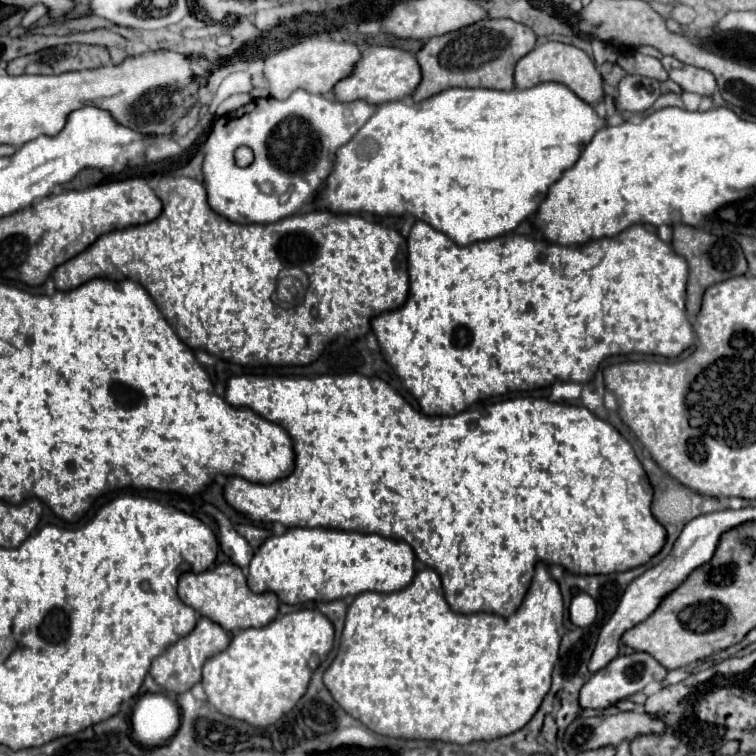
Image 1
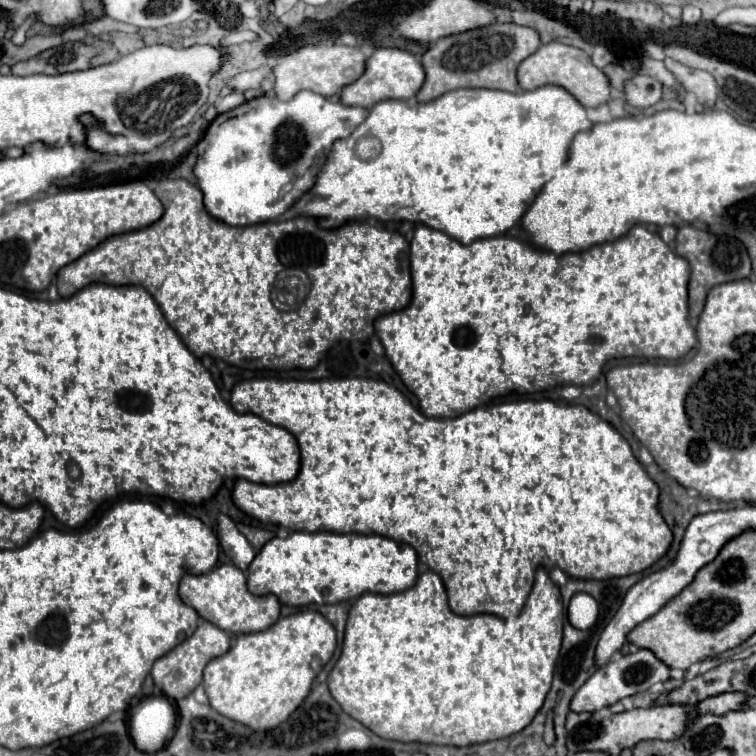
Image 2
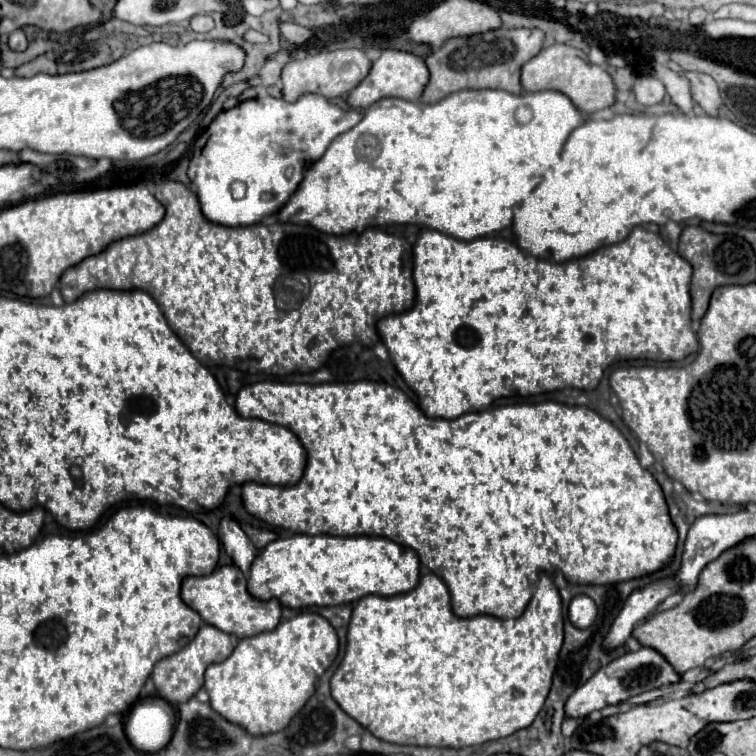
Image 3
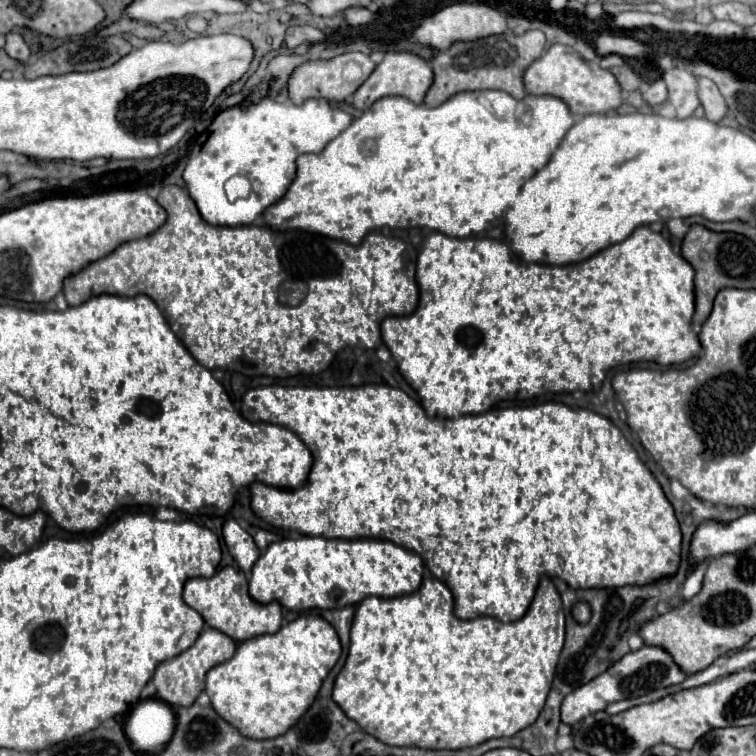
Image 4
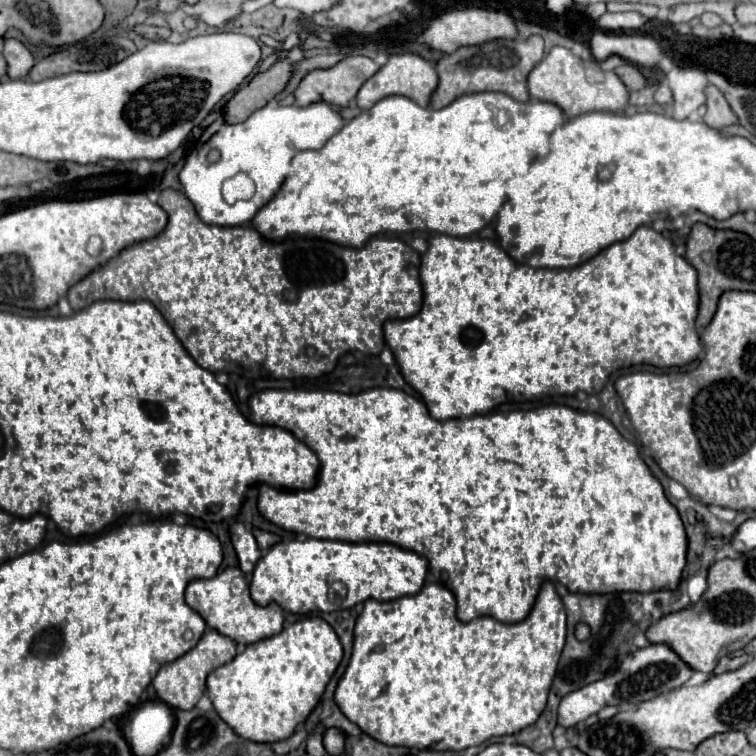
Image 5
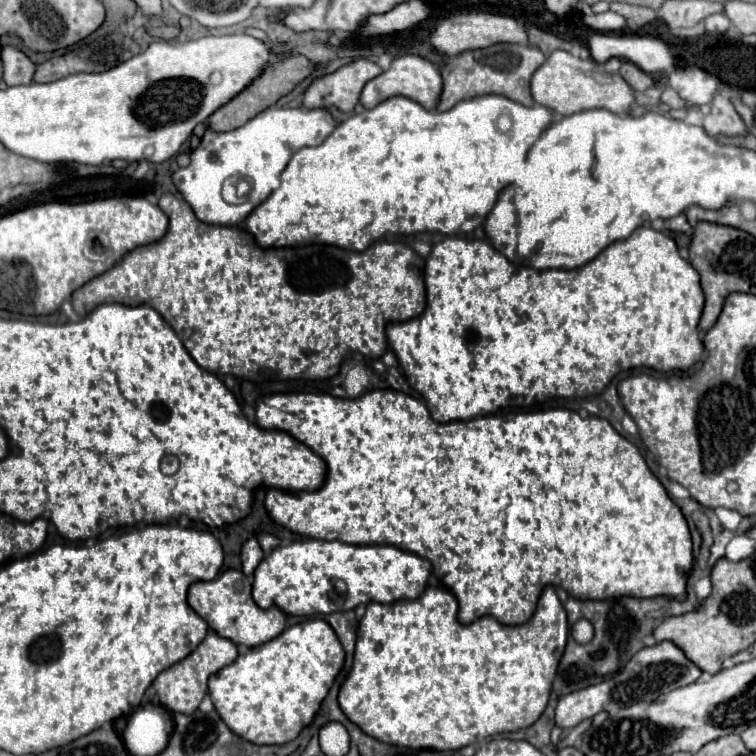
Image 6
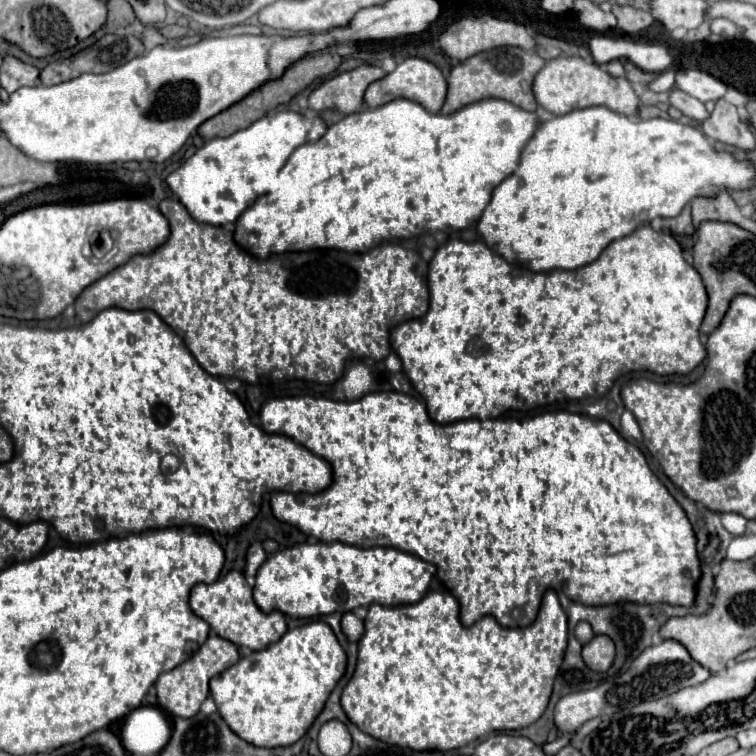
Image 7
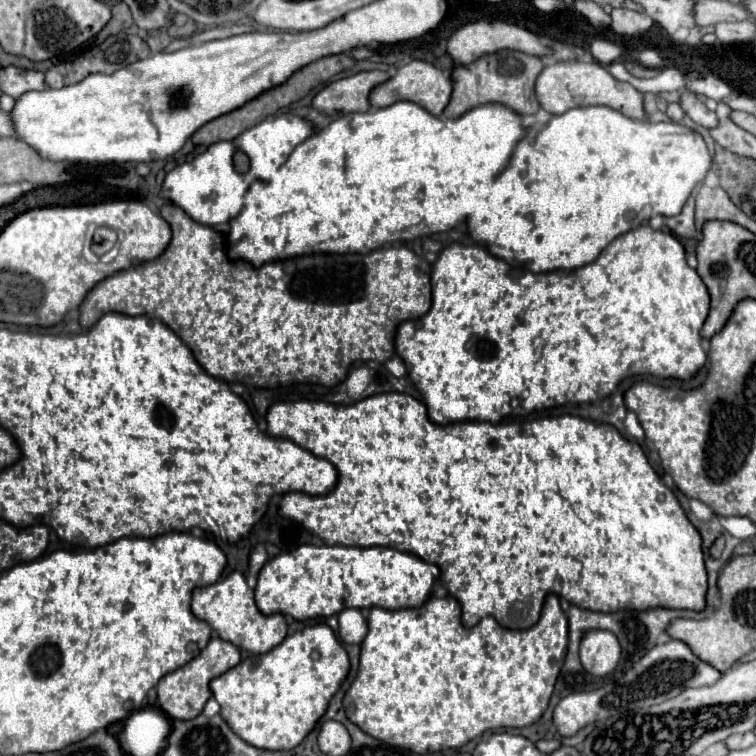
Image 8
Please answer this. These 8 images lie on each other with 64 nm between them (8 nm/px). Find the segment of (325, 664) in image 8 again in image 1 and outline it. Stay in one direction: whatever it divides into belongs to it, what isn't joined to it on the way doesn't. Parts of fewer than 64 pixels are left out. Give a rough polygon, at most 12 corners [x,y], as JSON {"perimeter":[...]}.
{"perimeter":[[316,608],[232,636],[202,686],[264,728],[304,696],[334,646]]}

